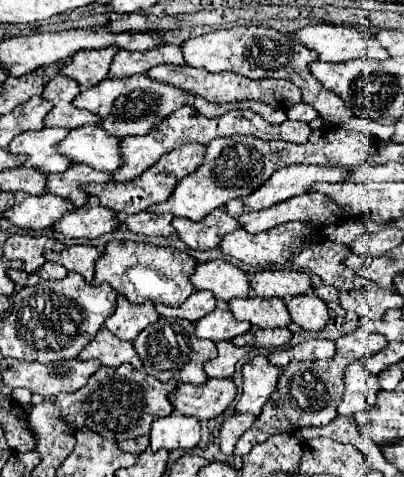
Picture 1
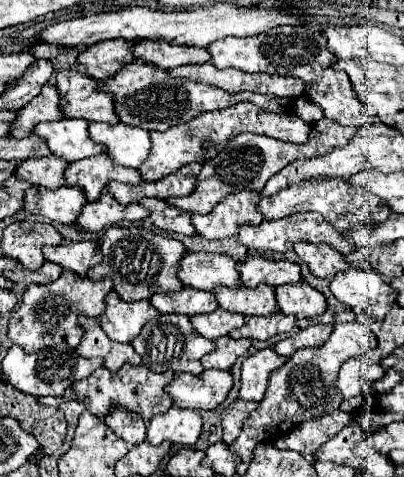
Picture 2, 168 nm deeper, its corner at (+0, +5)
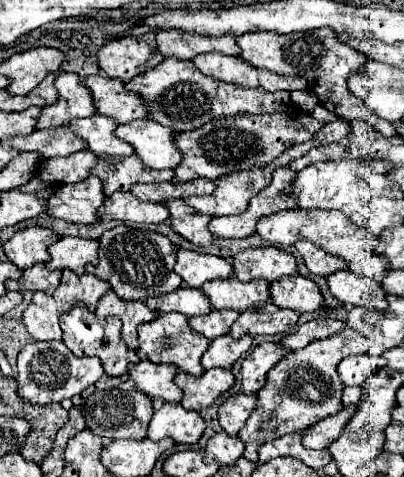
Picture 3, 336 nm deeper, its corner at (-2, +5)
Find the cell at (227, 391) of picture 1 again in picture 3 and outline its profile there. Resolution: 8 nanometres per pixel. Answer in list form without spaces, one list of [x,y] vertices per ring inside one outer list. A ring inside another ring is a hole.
[[[226,368],[206,370],[200,378],[190,376],[186,372],[178,372],[174,382],[184,392],[182,406],[188,410],[202,410],[212,406],[216,398],[220,398],[234,386],[234,374]]]

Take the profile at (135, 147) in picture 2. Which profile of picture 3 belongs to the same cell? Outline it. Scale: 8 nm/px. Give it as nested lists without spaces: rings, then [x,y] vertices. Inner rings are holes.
[[[134,120],[122,124],[114,134],[134,146],[134,154],[142,158],[144,166],[164,170],[174,168],[180,162],[180,152],[172,142],[172,130],[152,120]]]

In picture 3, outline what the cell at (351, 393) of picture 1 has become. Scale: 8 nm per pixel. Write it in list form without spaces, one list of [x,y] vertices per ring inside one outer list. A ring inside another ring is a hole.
[[[362,354],[362,356],[350,356],[344,358],[338,364],[338,374],[344,382],[344,386],[362,386],[370,374],[374,374],[374,370],[380,370],[384,366],[384,358],[376,358],[370,354]]]

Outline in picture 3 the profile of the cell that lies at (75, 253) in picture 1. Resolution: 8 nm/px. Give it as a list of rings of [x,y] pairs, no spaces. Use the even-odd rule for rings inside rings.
[[[60,238],[50,246],[50,260],[46,262],[48,270],[72,270],[78,276],[84,274],[86,264],[98,262],[98,240],[86,238]]]

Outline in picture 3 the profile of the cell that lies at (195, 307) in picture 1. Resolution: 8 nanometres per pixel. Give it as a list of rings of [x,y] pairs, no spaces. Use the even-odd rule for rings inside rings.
[[[182,286],[178,290],[162,294],[162,296],[152,296],[152,298],[146,300],[146,304],[152,310],[158,310],[158,312],[180,312],[180,314],[184,314],[188,318],[206,314],[208,310],[212,310],[210,300],[206,298],[206,294],[202,294],[202,290],[188,288],[188,286]]]

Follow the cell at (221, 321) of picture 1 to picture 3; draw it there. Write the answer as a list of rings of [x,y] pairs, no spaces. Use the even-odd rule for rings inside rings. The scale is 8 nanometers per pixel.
[[[210,310],[204,316],[194,316],[190,318],[190,326],[192,330],[196,330],[198,334],[206,336],[208,340],[214,340],[222,334],[230,332],[230,326],[234,324],[234,320],[238,320],[240,312],[238,310]]]

